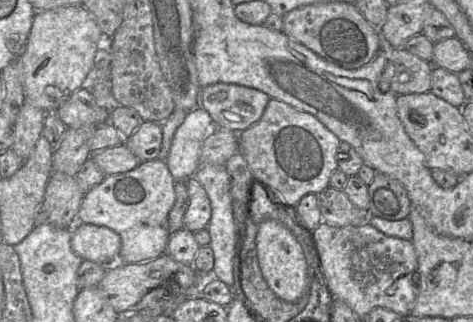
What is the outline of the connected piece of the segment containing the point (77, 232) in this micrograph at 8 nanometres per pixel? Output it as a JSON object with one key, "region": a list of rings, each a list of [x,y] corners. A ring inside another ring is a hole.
{"region":[[[76,221],[71,228],[71,248],[83,260],[113,265],[120,261],[121,238],[107,227]]]}

